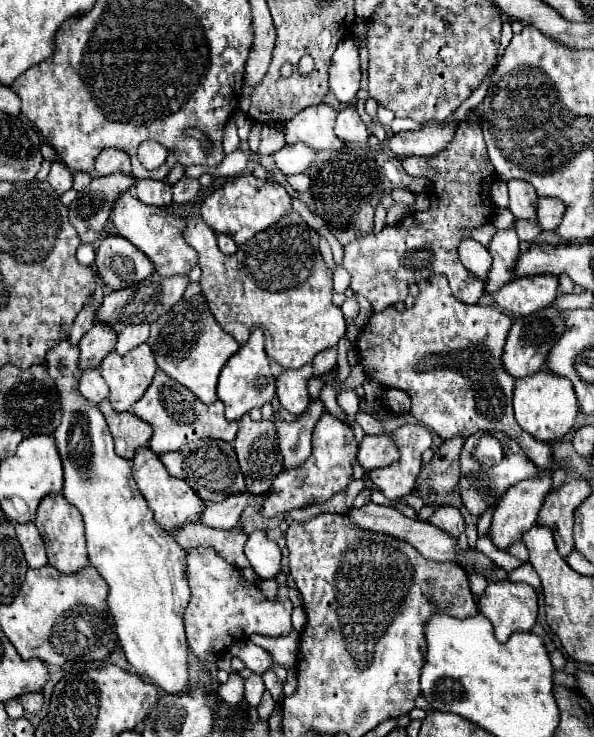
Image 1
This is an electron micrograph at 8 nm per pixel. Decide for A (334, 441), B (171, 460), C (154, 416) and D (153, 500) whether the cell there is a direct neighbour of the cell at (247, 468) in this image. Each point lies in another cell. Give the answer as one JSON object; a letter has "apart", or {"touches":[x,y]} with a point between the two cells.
{"A":{"touches":[274,479]},"B":{"touches":[239,467]},"C":{"touches":[237,431]},"D":"apart"}

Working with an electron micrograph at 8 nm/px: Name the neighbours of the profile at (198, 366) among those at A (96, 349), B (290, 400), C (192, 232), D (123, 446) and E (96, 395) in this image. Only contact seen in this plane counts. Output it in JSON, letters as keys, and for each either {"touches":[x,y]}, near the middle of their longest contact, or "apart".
{"A":"apart","B":"apart","C":{"touches":[217,321]},"D":"apart","E":"apart"}

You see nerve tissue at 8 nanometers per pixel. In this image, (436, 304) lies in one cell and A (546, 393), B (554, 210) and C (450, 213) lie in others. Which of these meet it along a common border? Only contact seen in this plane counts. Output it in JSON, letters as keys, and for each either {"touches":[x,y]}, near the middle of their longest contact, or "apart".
{"A":{"touches":[519,424]},"B":"apart","C":{"touches":[449,287]}}

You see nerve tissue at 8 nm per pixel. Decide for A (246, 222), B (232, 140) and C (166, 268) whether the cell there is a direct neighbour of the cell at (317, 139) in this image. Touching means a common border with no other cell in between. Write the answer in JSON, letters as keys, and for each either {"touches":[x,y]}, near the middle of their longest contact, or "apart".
{"A":"apart","B":"apart","C":"apart"}

